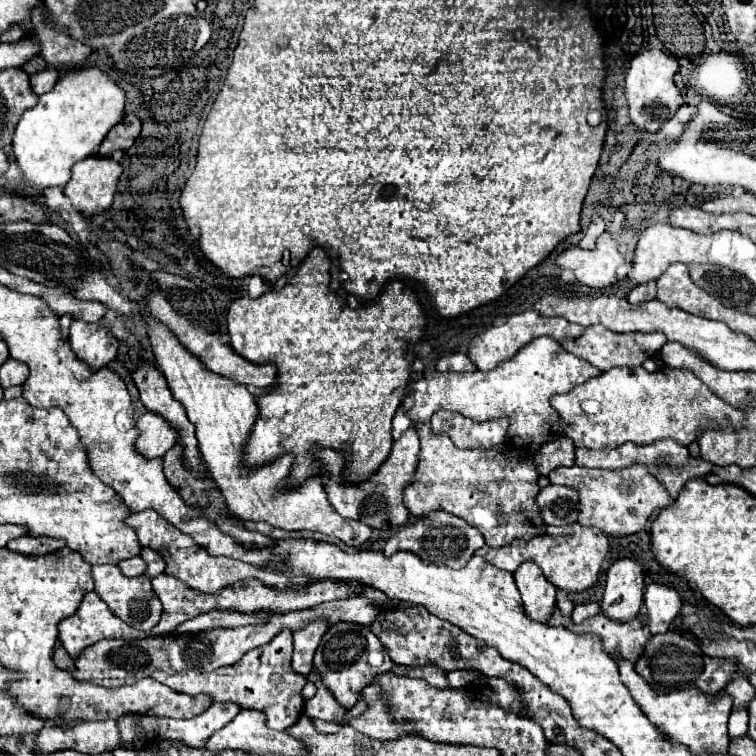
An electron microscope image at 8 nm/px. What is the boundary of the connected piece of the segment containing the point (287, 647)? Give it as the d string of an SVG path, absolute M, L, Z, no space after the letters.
M280 630L268 644L250 650L234 666L224 666L214 672L154 672L152 678L160 684L170 686L176 692L186 694L210 694L216 702L236 702L242 708L254 708L268 716L266 724L272 730L286 730L302 716L302 688L306 680L302 674L292 670L293 640L291 630Z

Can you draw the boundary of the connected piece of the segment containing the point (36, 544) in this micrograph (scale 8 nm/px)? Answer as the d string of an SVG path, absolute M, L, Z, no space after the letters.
M22 536L22 538L10 540L6 548L14 550L14 552L20 552L20 554L26 554L26 556L44 556L44 554L52 554L52 552L64 548L64 546L66 544L62 540L58 540L58 538Z

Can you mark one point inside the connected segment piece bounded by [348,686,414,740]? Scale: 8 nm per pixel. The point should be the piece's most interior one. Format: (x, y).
(375, 721)

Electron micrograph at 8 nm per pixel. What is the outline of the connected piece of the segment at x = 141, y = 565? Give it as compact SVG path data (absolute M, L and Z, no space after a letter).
M136 556L136 558L130 558L130 560L118 562L118 568L122 570L124 576L142 576L146 572L146 562L142 562L142 558Z

